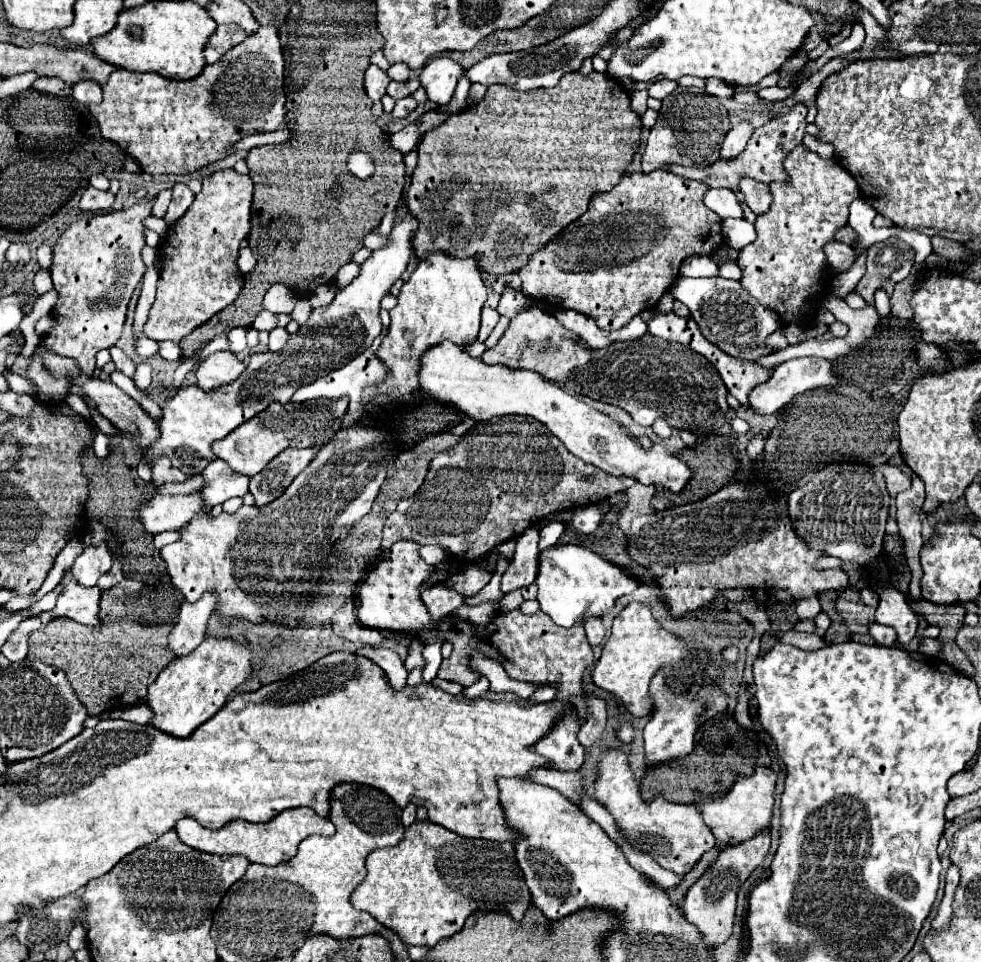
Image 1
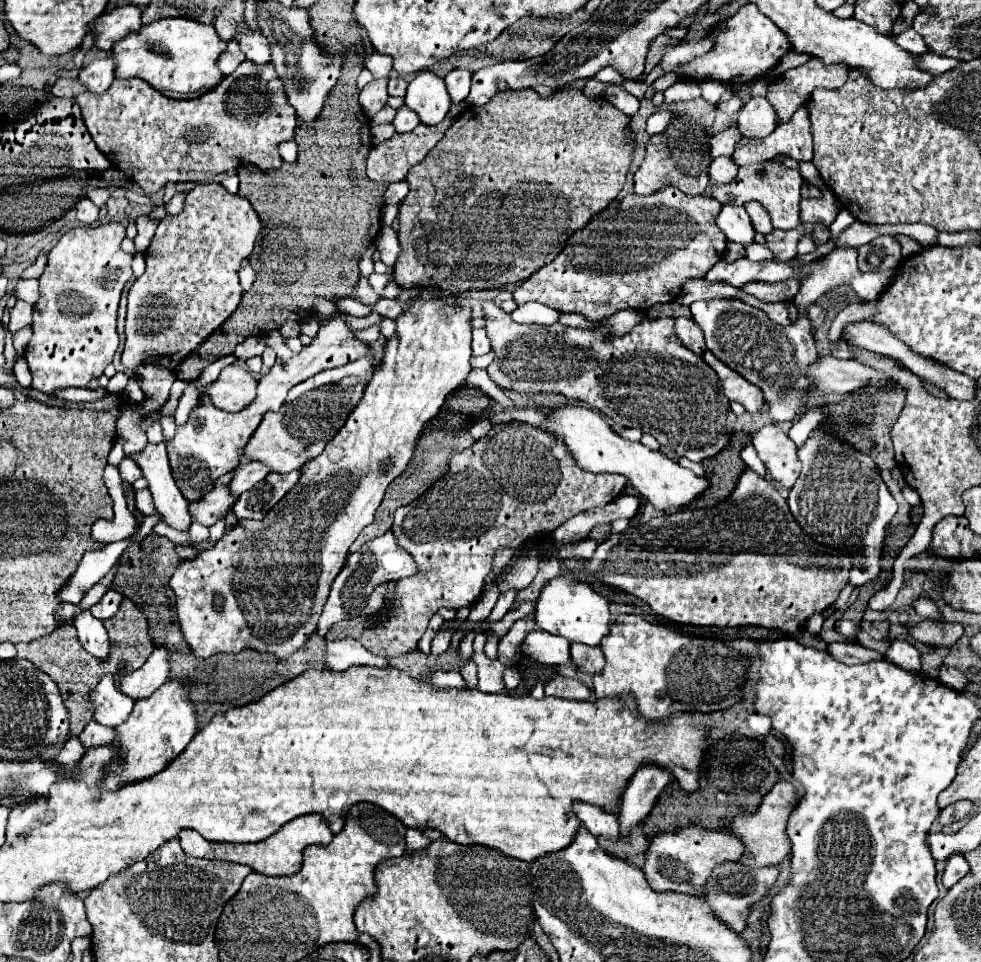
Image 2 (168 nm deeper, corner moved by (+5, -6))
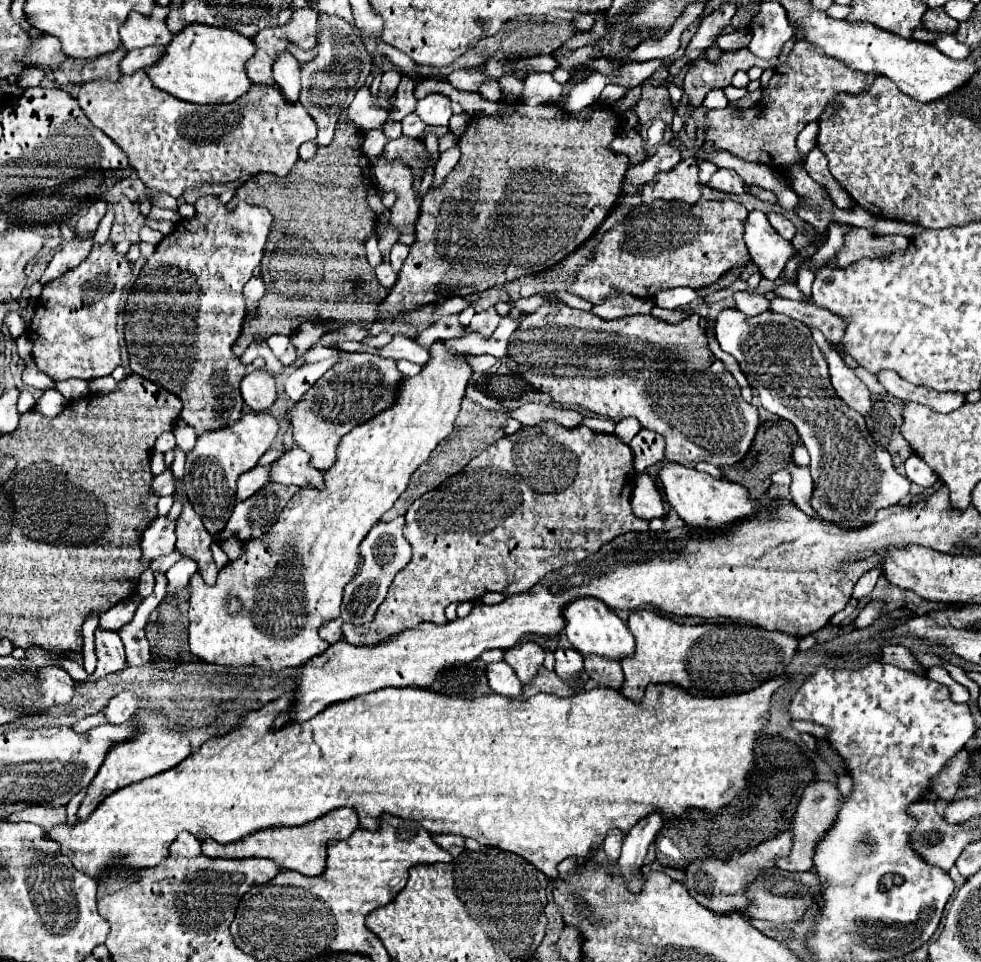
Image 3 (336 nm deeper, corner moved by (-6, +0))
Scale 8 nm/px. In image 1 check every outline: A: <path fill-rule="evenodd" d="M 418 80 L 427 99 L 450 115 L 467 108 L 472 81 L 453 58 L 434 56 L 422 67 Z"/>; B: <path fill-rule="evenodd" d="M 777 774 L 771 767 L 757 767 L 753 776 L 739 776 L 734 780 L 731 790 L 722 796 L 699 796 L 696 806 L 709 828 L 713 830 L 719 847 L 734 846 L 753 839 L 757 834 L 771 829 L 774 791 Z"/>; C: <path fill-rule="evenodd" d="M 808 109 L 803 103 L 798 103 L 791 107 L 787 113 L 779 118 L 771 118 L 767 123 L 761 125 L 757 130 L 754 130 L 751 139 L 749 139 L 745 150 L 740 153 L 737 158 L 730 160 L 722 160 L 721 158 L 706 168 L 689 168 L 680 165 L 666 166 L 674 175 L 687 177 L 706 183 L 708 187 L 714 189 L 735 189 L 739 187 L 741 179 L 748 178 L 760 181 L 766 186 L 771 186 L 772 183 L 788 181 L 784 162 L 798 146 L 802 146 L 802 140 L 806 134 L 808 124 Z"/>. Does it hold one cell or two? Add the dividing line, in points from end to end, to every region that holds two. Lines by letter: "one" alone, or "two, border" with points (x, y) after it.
A: two, border (464, 72), (456, 82), (452, 97), (441, 107)
B: one
C: one

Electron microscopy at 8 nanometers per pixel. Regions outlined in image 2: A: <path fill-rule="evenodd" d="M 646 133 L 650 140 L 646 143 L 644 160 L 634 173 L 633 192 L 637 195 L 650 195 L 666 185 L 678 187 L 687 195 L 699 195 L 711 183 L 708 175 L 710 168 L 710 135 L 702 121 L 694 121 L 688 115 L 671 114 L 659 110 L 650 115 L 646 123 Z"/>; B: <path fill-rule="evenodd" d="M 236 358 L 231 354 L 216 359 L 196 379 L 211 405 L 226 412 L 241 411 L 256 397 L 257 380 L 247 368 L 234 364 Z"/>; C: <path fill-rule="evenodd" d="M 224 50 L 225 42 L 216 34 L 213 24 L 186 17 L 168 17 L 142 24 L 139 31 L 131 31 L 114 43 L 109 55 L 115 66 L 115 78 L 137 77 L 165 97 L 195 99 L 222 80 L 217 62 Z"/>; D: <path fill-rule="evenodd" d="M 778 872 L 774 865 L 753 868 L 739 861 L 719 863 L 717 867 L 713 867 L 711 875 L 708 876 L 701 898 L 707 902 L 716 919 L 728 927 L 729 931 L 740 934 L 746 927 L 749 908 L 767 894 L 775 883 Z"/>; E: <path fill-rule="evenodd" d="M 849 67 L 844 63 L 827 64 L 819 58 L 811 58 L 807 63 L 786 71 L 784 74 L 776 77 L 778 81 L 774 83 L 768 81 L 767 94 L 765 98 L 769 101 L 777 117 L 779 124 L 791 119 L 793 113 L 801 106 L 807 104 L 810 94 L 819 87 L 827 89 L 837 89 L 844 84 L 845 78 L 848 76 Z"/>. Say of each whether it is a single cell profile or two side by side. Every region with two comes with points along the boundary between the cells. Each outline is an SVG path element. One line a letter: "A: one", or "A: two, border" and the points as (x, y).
A: two, border (673, 114), (667, 126), (661, 132), (651, 136)
B: two, border (233, 364), (225, 366), (214, 380), (201, 387)
C: one
D: one
E: one

